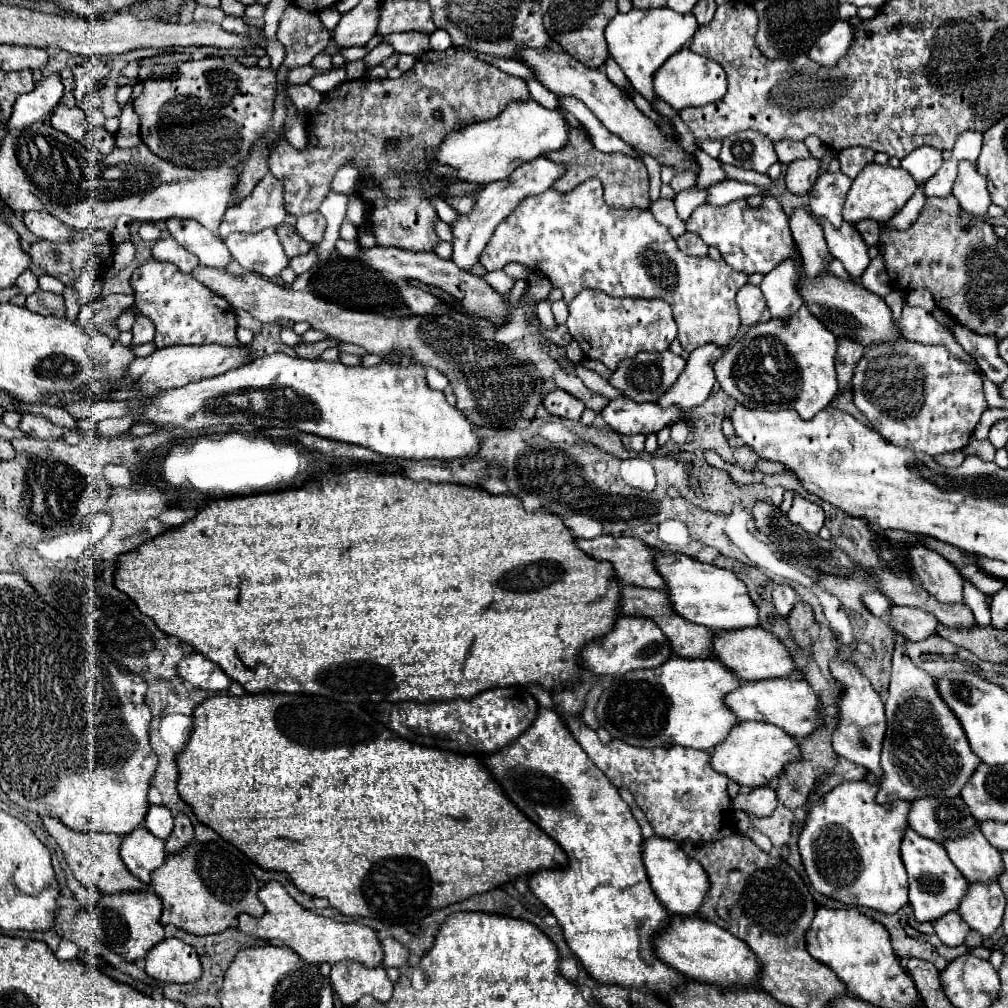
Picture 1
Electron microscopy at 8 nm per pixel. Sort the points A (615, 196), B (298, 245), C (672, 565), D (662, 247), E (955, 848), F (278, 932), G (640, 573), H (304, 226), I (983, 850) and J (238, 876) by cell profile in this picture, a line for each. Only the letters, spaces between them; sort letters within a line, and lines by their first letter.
A
B
C
D
E I
F
G
H
J

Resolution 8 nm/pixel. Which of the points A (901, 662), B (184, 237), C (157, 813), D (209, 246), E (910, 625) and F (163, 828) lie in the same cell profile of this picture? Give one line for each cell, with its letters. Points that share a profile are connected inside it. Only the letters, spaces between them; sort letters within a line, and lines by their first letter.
A
B D
C F
E

